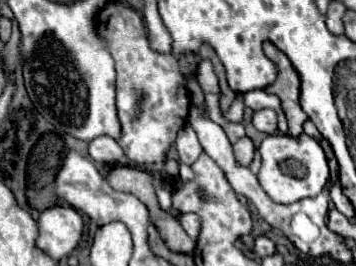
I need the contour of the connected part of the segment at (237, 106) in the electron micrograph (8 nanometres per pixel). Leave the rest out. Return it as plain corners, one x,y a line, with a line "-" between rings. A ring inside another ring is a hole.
237,95
235,101
231,103
231,107
223,113
223,117
225,117
227,121
241,123
241,121
243,121
243,109
245,109
245,105
243,105
243,95

